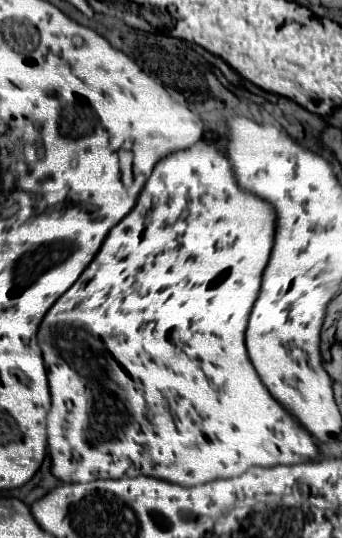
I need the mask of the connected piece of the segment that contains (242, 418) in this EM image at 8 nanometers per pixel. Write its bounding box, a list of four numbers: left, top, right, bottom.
[37,139,319,487]

